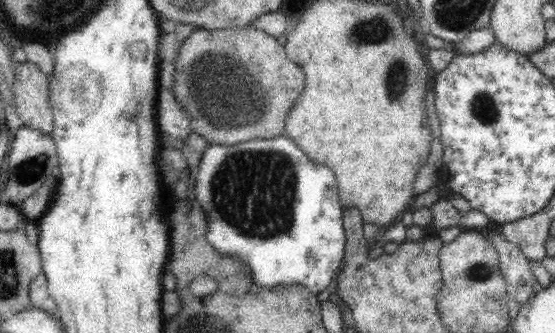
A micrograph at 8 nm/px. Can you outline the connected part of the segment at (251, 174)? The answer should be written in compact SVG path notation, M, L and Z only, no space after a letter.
M286 133L234 145L207 144L198 168L195 199L208 217L206 238L214 250L244 262L252 282L264 288L300 284L318 295L330 285L344 257L346 241L344 209L332 169L310 161Z

